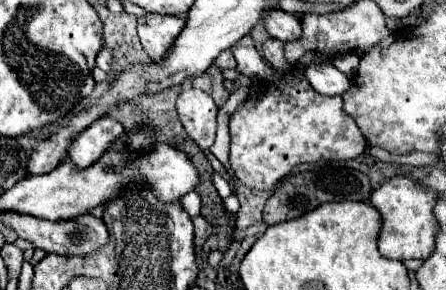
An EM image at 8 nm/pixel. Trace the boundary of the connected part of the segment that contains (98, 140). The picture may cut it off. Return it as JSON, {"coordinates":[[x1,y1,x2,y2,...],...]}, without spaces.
{"coordinates":[[105,117,95,121,89,129,85,129,85,133,81,133,71,149,69,149,69,159,79,167,85,169,87,165,95,163,103,153,103,135,119,135,119,127,123,127,119,121]]}

